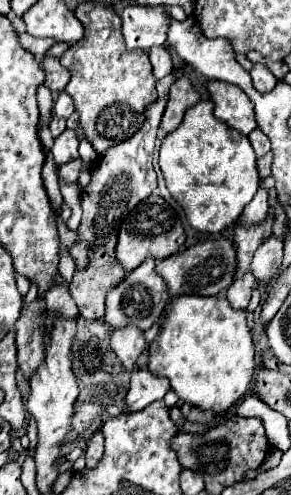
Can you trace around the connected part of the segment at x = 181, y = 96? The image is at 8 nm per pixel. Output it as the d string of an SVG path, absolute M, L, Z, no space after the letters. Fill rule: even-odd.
M185 77L177 79L177 83L171 85L169 103L167 103L167 109L165 109L163 119L161 119L163 135L167 135L167 133L171 133L173 129L179 127L185 111L189 107L193 107L193 103L199 103L199 93L191 87L191 83Z

